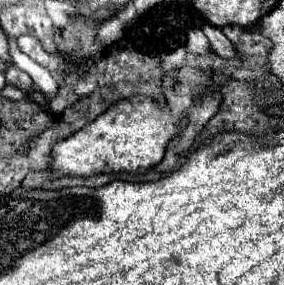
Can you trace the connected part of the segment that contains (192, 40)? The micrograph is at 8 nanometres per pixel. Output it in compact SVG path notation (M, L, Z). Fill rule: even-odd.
M195 27L195 29L189 29L185 47L187 47L187 51L191 51L195 55L201 55L201 53L209 53L211 45L209 45L209 39L203 35L203 31Z

